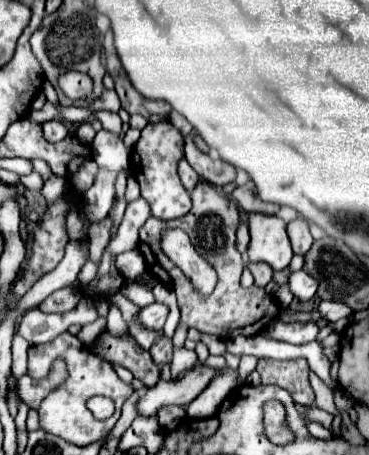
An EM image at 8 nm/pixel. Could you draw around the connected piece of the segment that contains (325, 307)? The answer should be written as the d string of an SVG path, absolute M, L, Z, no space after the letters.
M321 302L317 310L319 310L321 318L327 322L337 322L341 318L351 316L351 308L347 304L341 304L341 302Z

